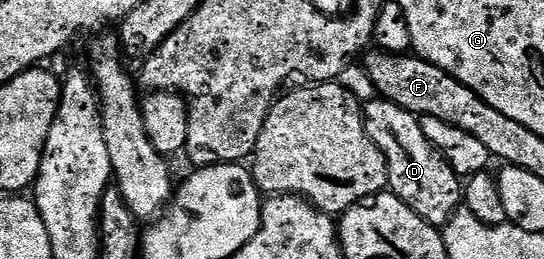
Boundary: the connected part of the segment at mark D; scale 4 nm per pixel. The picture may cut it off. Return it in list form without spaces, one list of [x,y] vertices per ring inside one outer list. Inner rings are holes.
[[[390,100],[364,101],[365,129],[377,149],[385,155],[389,167],[388,191],[392,192],[419,218],[437,228],[444,229],[463,204],[463,180],[453,171],[443,154],[423,134],[420,119],[412,112],[395,106]]]

